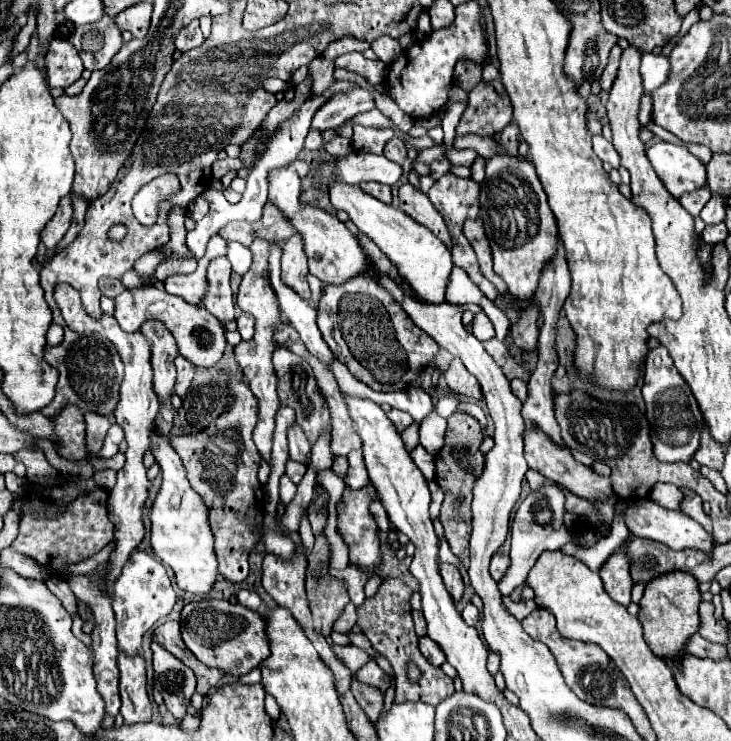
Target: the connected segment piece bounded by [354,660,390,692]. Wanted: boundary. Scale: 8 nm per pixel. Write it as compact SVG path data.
M368 660L354 676L358 678L358 682L372 686L372 688L378 688L380 692L386 692L386 688L390 686L390 678L382 672L382 668L374 660Z

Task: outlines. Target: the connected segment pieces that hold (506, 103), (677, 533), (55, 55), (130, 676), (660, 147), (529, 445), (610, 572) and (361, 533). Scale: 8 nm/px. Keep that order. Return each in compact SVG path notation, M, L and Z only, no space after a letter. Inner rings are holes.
M500 80L480 82L468 94L468 108L464 110L456 136L478 134L494 136L512 122L512 104Z
M646 498L646 500L636 500L636 502L626 510L626 524L628 524L628 528L630 528L630 532L632 532L634 536L662 542L662 544L670 546L672 550L674 550L674 548L676 548L676 550L696 548L696 550L702 550L704 554L710 554L712 548L714 548L712 536L710 536L698 522L694 522L688 514L684 514L684 512L680 512L680 510L662 508L662 506L654 504L650 498Z
M52 38L46 50L46 78L52 88L68 88L82 76L82 60L68 40Z
M120 654L118 668L120 668L120 696L122 696L120 714L124 718L124 724L150 722L152 706L146 692L144 658L142 656L126 658L126 654Z
M654 142L648 148L648 158L674 198L706 184L706 166L684 146Z
M530 430L524 434L524 458L528 462L528 466L536 472L540 472L544 478L564 486L566 490L570 490L572 494L576 496L582 496L590 502L596 502L596 500L606 500L610 496L614 496L616 500L620 500L614 492L612 492L612 486L610 486L610 480L608 478L602 478L598 474L594 474L588 466L576 462L570 454L568 448L560 448L560 446L554 446L554 442L550 442L550 438L544 438L544 434L540 430Z
M628 540L616 548L608 560L602 564L600 568L600 578L604 582L604 590L610 594L610 598L614 598L616 602L620 602L622 606L630 604L630 590L632 590L632 576L630 576L630 556L626 550Z
M366 486L362 490L346 488L344 496L338 504L338 530L344 538L344 542L350 546L350 564L356 564L368 576L376 574L374 566L380 564L380 540L378 540L378 534L376 534L378 526L376 526L376 520L372 518L372 514L368 512L368 504L374 496L376 496L374 486Z

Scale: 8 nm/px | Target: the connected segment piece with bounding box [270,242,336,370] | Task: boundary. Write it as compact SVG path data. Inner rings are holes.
M274 242L270 248L270 282L278 294L282 314L298 330L308 352L314 354L330 370L330 364L336 356L322 340L322 334L316 326L316 310L310 306L310 302L298 298L298 294L294 294L294 290L284 286L280 280L280 244L278 242Z

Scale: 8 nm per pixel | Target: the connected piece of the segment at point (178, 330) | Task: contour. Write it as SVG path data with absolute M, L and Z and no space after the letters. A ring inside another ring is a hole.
M134 288L134 290L124 292L118 298L114 298L114 302L116 302L114 318L118 320L122 330L136 332L136 330L140 330L144 322L158 320L174 334L180 354L184 358L188 358L194 366L210 368L224 354L226 328L206 308L190 306L188 302L182 302L182 298L174 298L172 294L166 294L166 290L158 290L158 288Z

